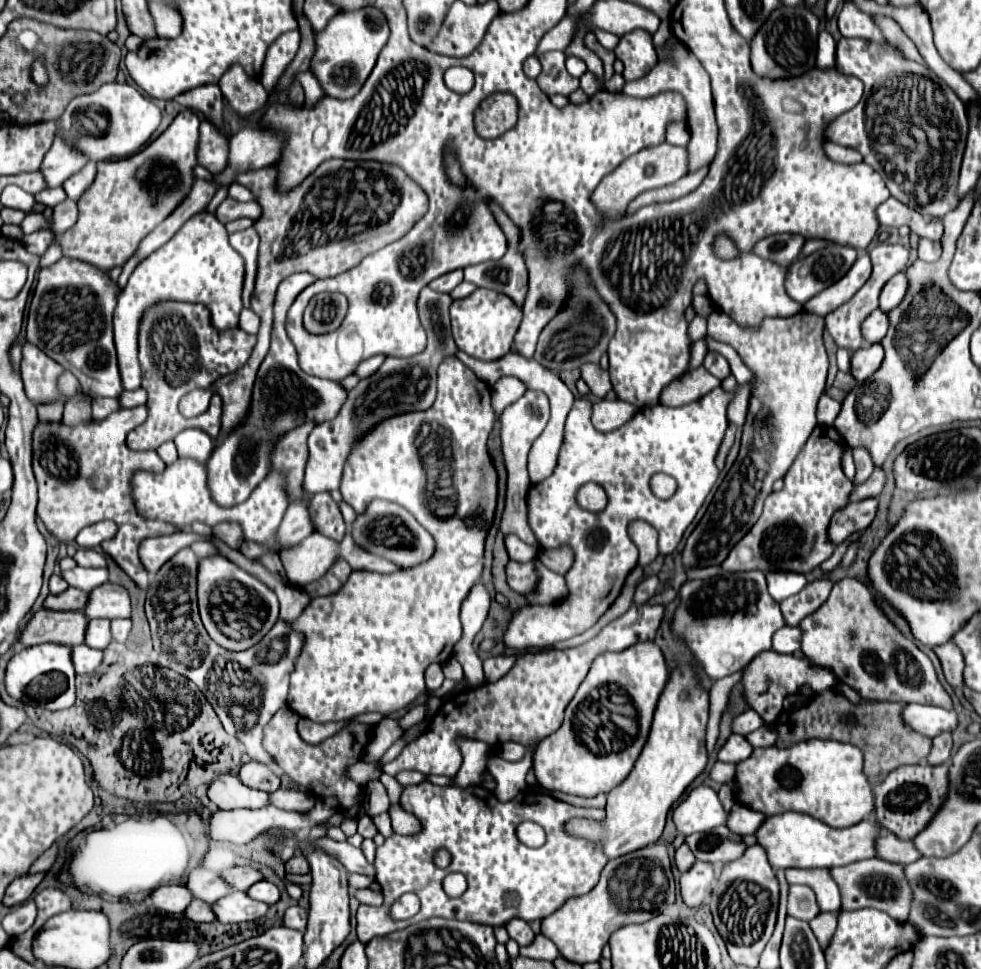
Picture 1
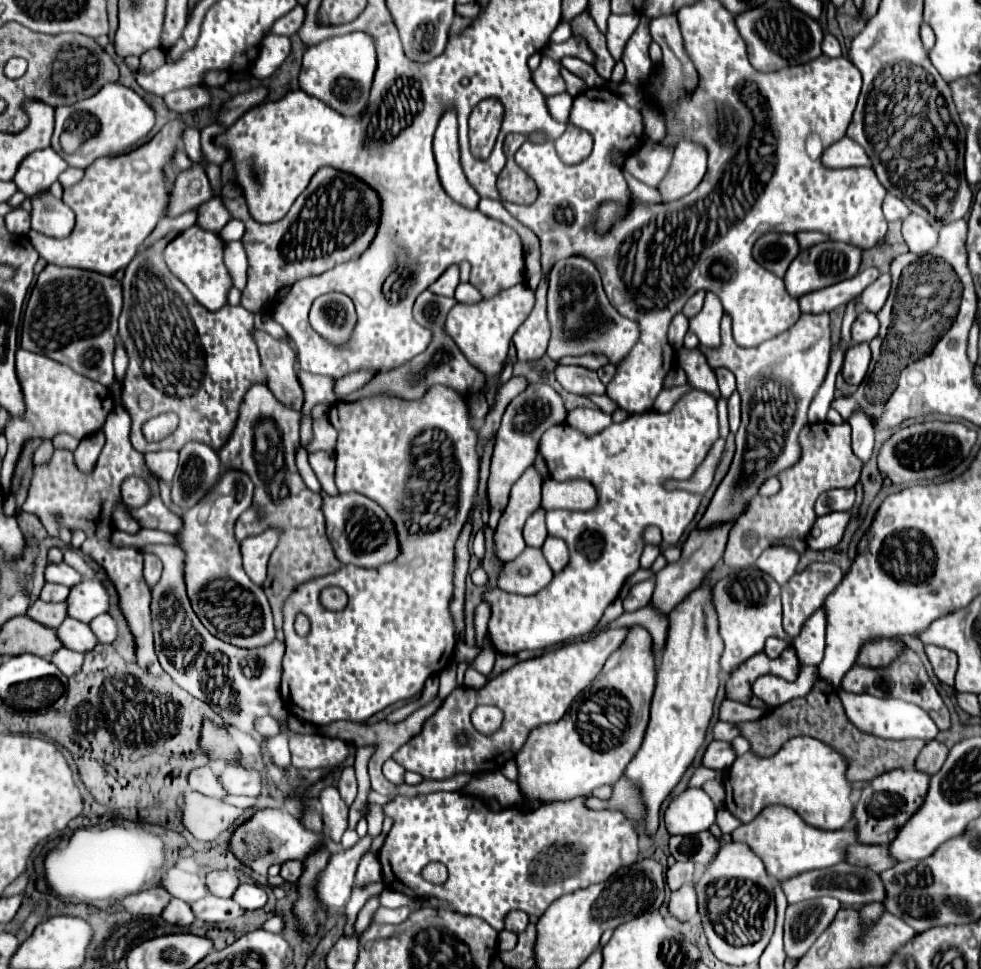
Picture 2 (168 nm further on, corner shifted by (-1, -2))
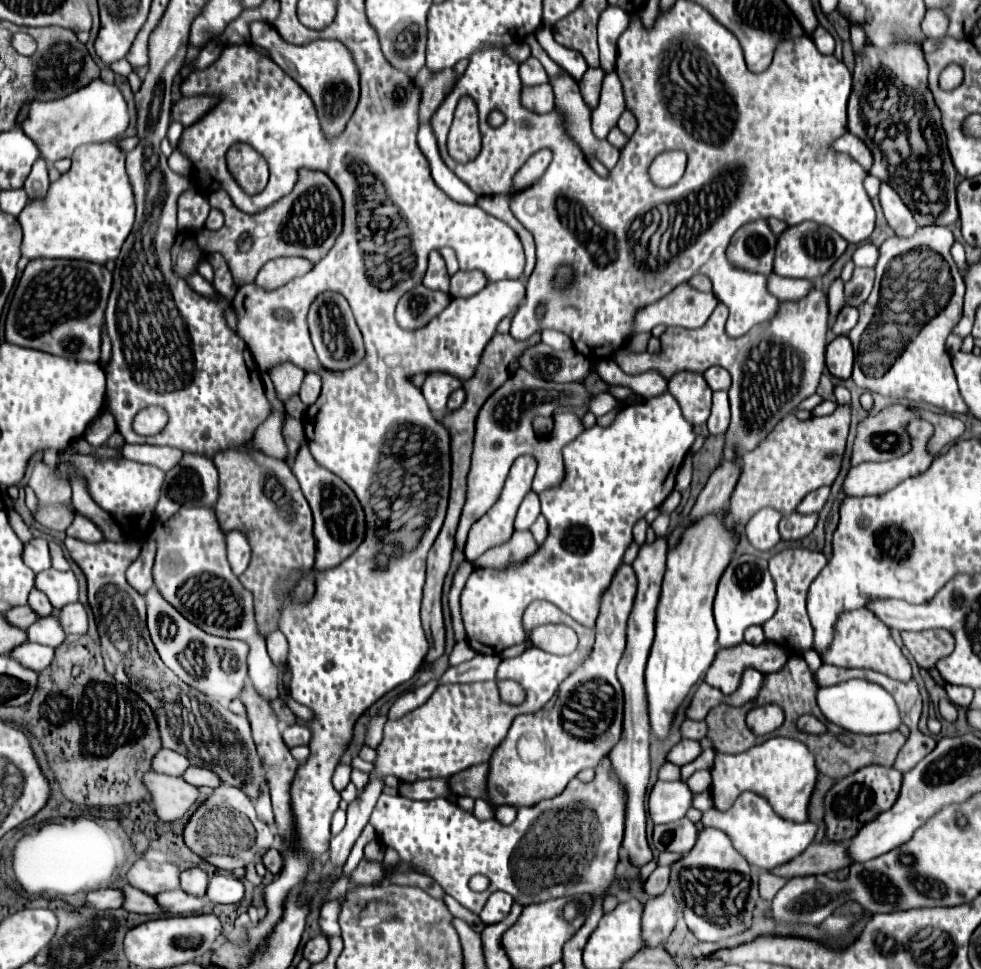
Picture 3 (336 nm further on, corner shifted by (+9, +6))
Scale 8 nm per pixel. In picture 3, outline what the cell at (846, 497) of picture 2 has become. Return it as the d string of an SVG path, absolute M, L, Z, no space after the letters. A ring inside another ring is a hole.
M828 486L810 492L810 494L802 500L802 504L796 508L798 514L816 514L816 512L820 512L822 506L824 506L824 502L826 502L826 498L828 498L828 494L830 494L830 488L828 488Z

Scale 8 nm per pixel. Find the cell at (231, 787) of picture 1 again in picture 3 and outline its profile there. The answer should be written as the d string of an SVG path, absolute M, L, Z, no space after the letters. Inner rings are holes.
M160 748L160 752L156 752L152 758L152 770L160 772L160 774L182 776L182 772L186 768L188 768L188 758L178 752L166 750L166 748Z

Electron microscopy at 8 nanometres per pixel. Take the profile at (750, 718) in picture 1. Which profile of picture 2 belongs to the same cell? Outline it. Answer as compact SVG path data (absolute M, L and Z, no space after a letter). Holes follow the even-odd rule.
M718 722L718 724L714 726L714 738L716 738L716 740L732 742L736 736L740 736L738 724L732 724L732 722Z

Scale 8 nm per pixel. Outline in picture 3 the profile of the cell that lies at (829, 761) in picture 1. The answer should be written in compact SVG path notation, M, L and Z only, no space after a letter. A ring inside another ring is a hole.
M778 736L740 754L716 754L710 772L714 808L726 810L742 792L750 790L758 796L764 796L778 816L784 816L792 822L806 822L806 806L816 784L818 770L814 766L814 756L798 740Z

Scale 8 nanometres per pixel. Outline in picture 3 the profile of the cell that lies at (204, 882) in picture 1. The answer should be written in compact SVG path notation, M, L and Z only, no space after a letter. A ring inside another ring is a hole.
M136 860L132 868L126 872L126 880L130 886L140 888L142 892L148 892L150 896L166 890L178 888L178 874L180 870L176 864L158 864L158 862L146 862Z

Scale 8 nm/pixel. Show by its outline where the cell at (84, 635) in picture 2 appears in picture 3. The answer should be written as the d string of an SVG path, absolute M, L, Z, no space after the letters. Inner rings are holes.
M56 612L52 616L46 616L46 618L38 618L28 630L28 640L30 642L38 642L38 644L44 644L44 646L60 646L66 638L66 632L60 628L60 622L56 618Z

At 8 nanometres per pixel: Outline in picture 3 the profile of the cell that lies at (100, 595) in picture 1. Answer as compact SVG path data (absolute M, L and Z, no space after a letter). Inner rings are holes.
M50 568L48 572L40 572L36 574L34 586L48 596L54 610L60 610L62 606L78 600L78 582L72 570L58 572Z

